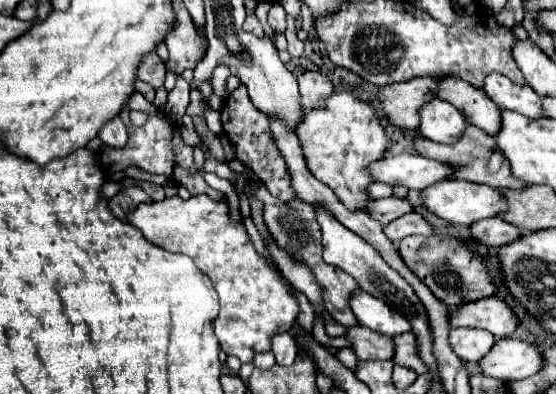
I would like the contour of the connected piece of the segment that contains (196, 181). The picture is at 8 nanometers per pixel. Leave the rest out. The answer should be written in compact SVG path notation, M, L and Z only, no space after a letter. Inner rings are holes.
M134 92L134 94L130 96L130 100L128 100L128 104L124 106L124 110L120 112L120 116L122 116L122 122L126 124L126 128L128 128L128 136L130 136L128 144L126 144L124 148L120 148L120 150L102 146L100 152L98 152L102 166L104 166L110 174L118 174L118 172L126 170L128 166L136 166L136 168L140 168L140 170L144 170L144 172L150 172L150 174L164 174L164 176L168 178L168 182L174 182L174 184L178 184L178 186L188 188L192 196L208 194L212 200L222 200L222 198L224 198L218 190L212 190L212 188L204 182L202 174L196 170L194 158L192 158L192 148L182 142L182 136L180 136L176 124L168 122L166 116L160 116L160 114L156 112L156 108L152 106L152 103L148 102L140 92ZM130 110L142 110L142 112L146 112L146 114L150 116L148 122L146 122L142 128L132 126L132 124L130 124L130 118L128 118L128 112L130 112Z

